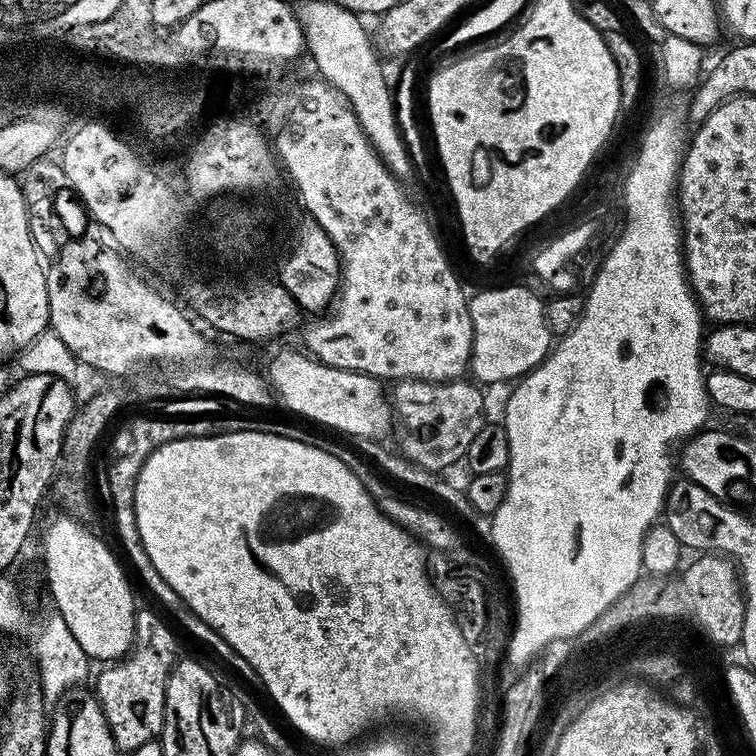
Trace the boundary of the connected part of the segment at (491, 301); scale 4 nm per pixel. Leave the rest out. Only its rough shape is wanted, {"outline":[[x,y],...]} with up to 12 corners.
{"outline":[[520,284],[468,300],[471,375],[527,376],[554,335],[545,301]]}

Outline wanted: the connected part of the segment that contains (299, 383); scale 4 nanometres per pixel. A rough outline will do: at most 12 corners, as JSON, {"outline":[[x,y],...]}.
{"outline":[[284,348],[266,377],[294,415],[380,438],[381,381]]}

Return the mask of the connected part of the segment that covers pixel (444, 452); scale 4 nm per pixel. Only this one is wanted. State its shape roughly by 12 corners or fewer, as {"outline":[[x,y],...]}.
{"outline":[[471,379],[398,380],[405,460],[465,459],[486,423]]}

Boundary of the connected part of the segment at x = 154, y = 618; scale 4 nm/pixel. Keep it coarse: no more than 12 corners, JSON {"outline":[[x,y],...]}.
{"outline":[[150,609],[132,648],[100,672],[100,701],[121,753],[164,730],[176,636]]}

